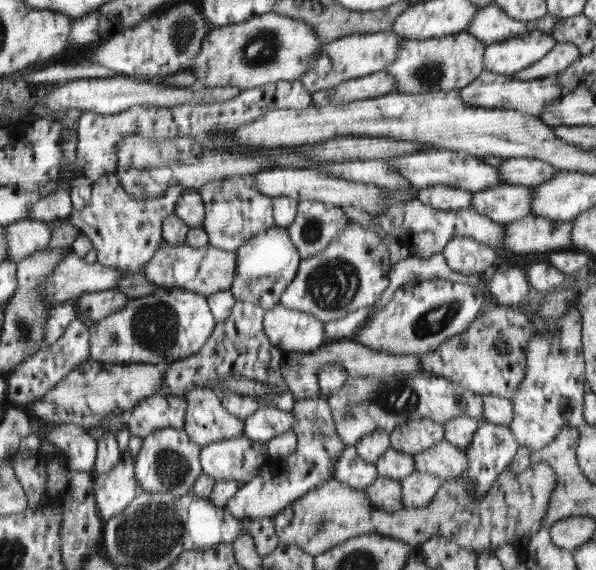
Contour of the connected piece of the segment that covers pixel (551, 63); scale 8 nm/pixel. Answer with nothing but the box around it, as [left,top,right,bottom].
[512,43,580,81]

